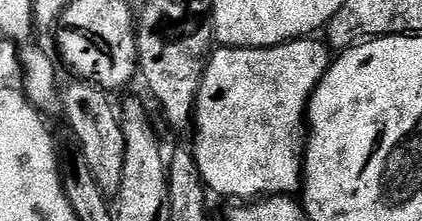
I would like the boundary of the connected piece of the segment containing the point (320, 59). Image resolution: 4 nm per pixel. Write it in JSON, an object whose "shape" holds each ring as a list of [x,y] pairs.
{"shape":[[[312,37],[294,38],[292,42],[284,42],[278,46],[264,46],[263,48],[247,48],[246,46],[221,46],[214,49],[209,56],[209,63],[205,69],[205,75],[201,81],[201,90],[197,94],[195,107],[195,130],[197,135],[193,138],[191,149],[193,158],[201,173],[206,187],[225,198],[237,198],[233,200],[260,200],[266,196],[293,196],[302,189],[303,171],[305,168],[305,147],[307,145],[307,111],[309,101],[315,92],[315,88],[323,80],[323,76],[329,70],[331,50],[324,41],[318,42]]]}

